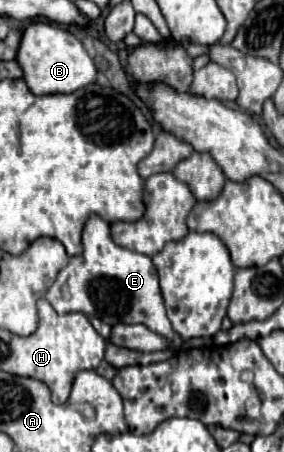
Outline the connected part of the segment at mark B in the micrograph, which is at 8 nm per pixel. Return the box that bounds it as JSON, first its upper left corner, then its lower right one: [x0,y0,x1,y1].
[16,23,96,95]

